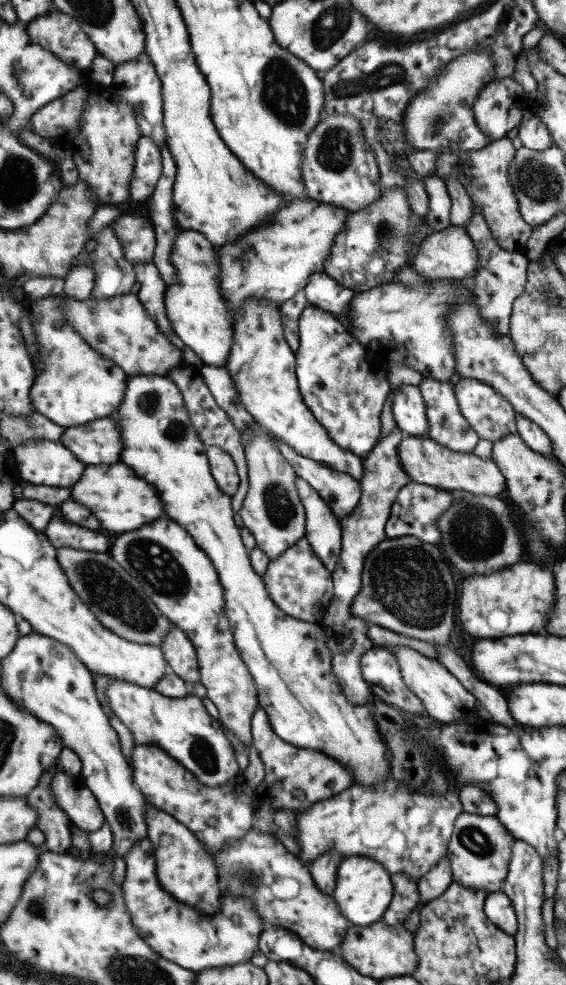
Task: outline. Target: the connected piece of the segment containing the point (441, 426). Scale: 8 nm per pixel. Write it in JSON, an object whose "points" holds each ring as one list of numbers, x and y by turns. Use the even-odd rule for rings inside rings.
{"points":[[422,378,418,388,425,404,427,425,429,425,425,436,453,452,472,452,479,438,458,410,454,386,450,382,439,383,431,378]]}

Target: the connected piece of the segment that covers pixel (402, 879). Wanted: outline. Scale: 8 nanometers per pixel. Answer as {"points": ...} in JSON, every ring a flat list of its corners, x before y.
{"points":[[397,873,391,875,390,880,393,885,393,894,381,919,381,922,387,926,402,923,415,907,422,905,419,900,417,884,413,879,409,879,403,873]]}

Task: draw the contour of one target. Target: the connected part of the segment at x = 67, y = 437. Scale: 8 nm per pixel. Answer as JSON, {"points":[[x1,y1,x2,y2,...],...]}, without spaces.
{"points":[[109,414,84,425,64,429,58,443,85,465,113,464,119,462,119,436,117,421]]}

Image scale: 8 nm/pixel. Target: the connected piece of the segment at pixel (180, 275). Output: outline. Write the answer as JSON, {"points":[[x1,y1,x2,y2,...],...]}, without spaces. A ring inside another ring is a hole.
{"points":[[181,230,171,245,170,263,175,269,175,280,164,290,164,311,173,329,173,332,182,340,187,348,199,357,202,365,224,367,232,343,232,325,228,321,226,300,218,287,218,262,214,255,213,245,199,232,194,230]]}

